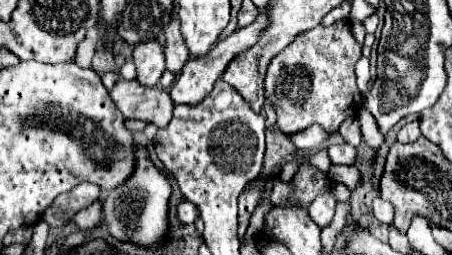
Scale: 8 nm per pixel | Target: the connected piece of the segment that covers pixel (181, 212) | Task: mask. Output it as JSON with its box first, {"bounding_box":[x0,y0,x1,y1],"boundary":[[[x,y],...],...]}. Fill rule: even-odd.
{"bounding_box":[177,201,197,223],"boundary":[[[181,201],[177,205],[177,217],[181,223],[193,223],[195,217],[197,217],[197,211],[195,211],[195,205],[189,203],[189,201]]]}

